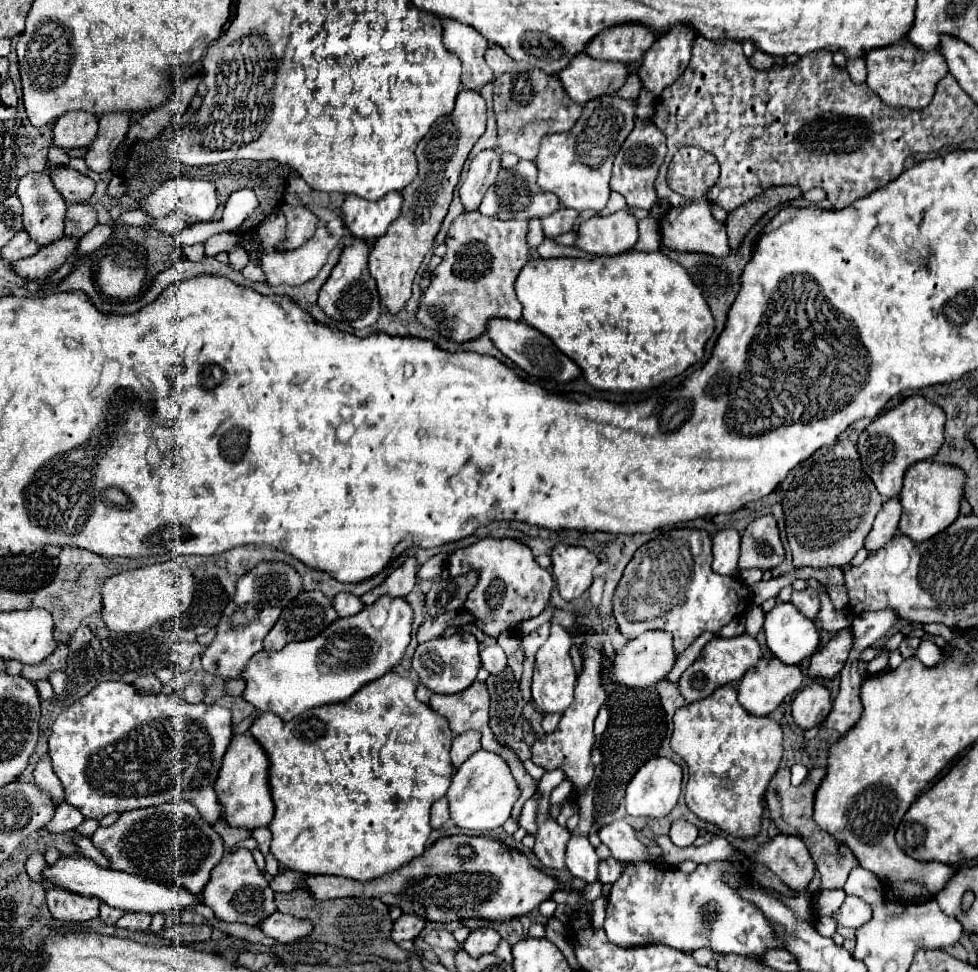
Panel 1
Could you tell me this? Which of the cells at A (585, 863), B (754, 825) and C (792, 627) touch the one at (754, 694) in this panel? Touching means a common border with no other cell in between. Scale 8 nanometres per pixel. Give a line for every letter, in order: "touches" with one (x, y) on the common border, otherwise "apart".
A: apart
B: touches (743, 706)
C: touches (784, 662)

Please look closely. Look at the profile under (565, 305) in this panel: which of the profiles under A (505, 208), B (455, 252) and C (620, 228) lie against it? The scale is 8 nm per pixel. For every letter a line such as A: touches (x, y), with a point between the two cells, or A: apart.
A: apart
B: touches (515, 289)
C: touches (609, 255)

